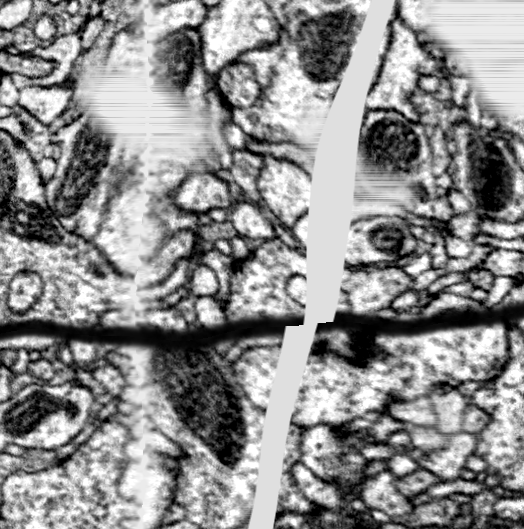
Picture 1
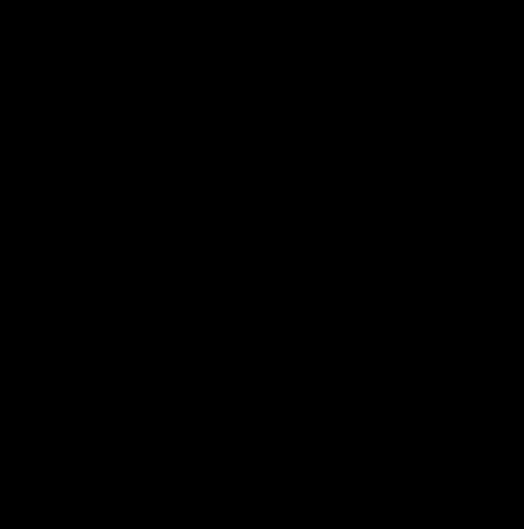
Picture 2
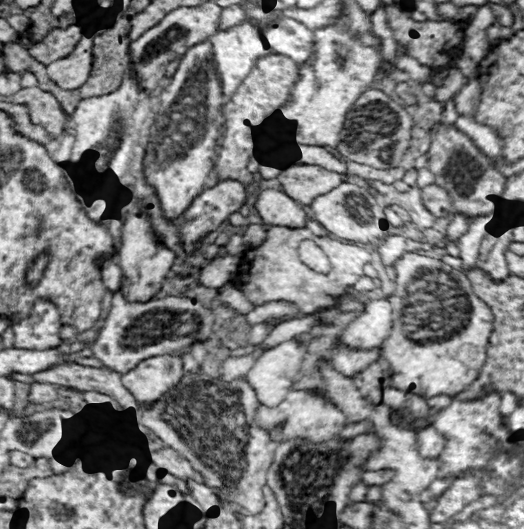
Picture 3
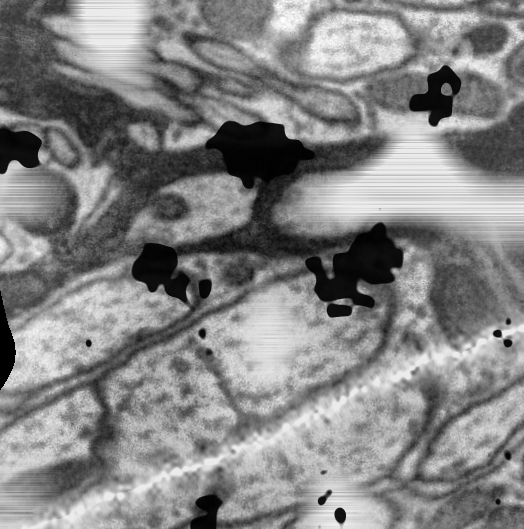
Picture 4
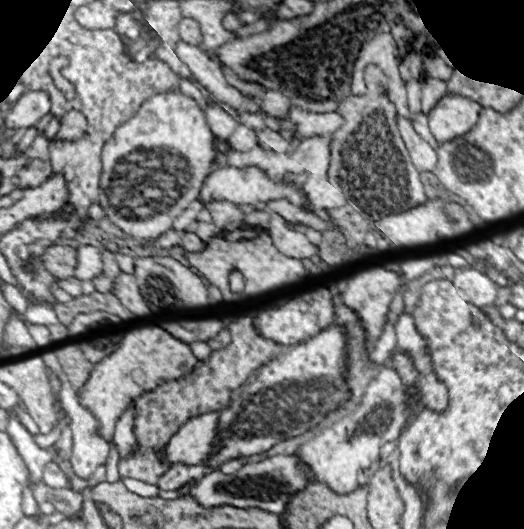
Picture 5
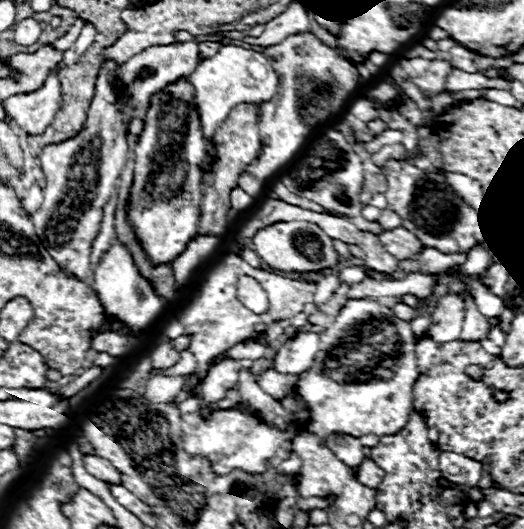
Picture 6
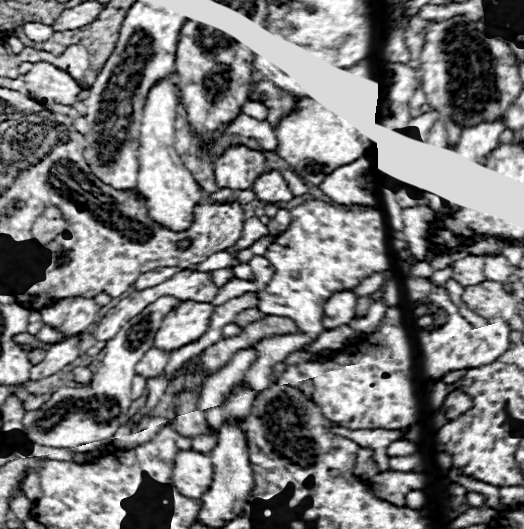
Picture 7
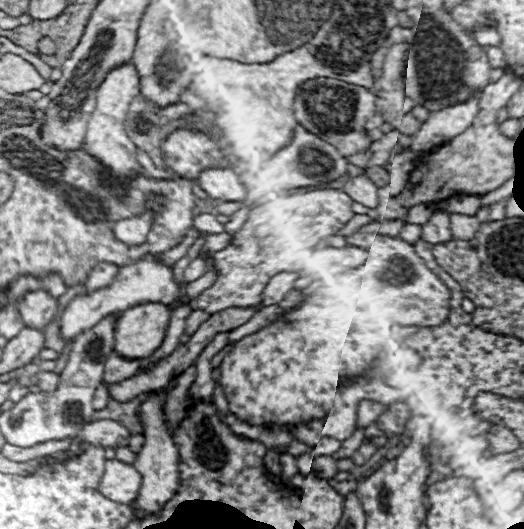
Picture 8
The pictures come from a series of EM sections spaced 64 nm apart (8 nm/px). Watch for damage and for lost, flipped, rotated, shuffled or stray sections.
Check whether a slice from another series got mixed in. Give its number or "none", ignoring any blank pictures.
4

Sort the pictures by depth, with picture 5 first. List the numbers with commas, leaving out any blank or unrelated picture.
5, 3, 6, 1, 7, 8

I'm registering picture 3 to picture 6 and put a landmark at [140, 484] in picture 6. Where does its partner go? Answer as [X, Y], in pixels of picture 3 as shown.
[197, 468]

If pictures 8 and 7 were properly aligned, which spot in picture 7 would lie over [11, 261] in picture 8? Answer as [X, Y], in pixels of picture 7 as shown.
[67, 282]

